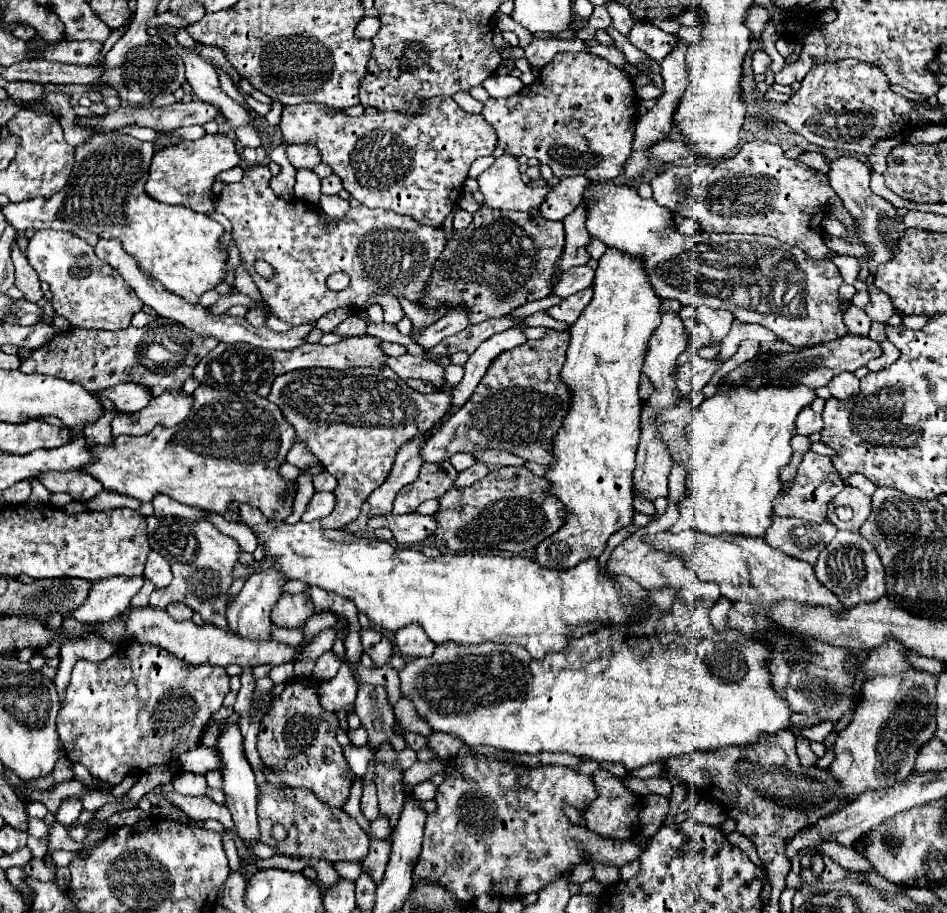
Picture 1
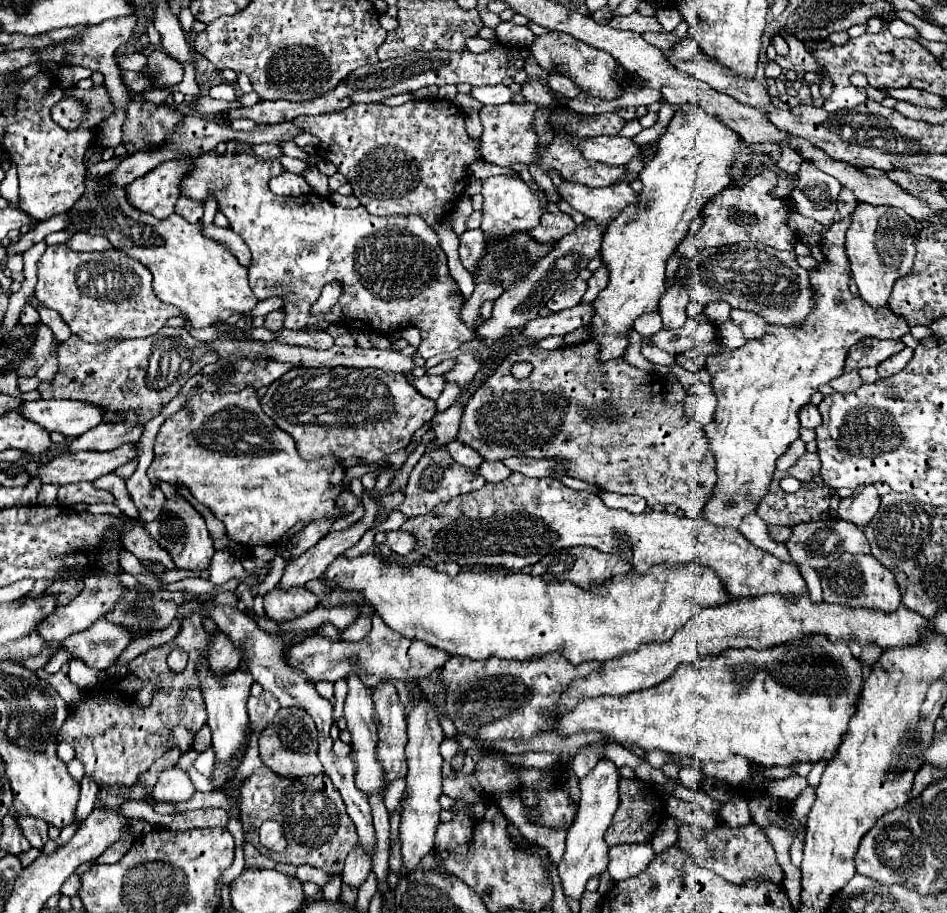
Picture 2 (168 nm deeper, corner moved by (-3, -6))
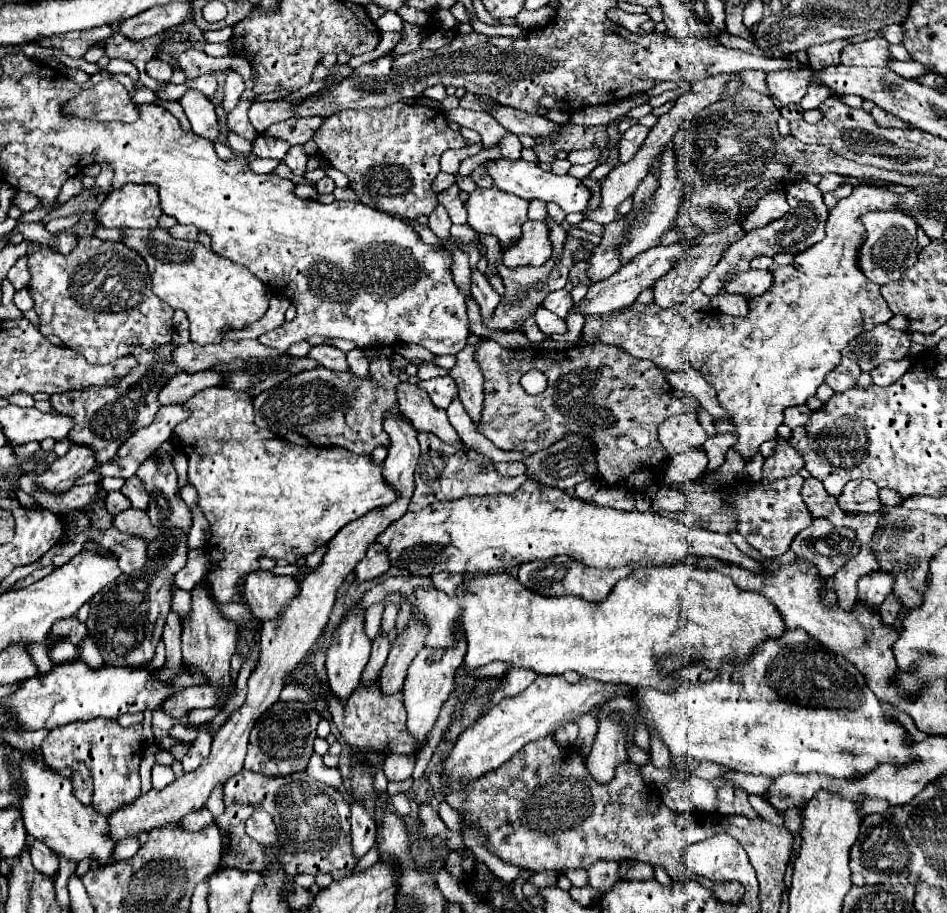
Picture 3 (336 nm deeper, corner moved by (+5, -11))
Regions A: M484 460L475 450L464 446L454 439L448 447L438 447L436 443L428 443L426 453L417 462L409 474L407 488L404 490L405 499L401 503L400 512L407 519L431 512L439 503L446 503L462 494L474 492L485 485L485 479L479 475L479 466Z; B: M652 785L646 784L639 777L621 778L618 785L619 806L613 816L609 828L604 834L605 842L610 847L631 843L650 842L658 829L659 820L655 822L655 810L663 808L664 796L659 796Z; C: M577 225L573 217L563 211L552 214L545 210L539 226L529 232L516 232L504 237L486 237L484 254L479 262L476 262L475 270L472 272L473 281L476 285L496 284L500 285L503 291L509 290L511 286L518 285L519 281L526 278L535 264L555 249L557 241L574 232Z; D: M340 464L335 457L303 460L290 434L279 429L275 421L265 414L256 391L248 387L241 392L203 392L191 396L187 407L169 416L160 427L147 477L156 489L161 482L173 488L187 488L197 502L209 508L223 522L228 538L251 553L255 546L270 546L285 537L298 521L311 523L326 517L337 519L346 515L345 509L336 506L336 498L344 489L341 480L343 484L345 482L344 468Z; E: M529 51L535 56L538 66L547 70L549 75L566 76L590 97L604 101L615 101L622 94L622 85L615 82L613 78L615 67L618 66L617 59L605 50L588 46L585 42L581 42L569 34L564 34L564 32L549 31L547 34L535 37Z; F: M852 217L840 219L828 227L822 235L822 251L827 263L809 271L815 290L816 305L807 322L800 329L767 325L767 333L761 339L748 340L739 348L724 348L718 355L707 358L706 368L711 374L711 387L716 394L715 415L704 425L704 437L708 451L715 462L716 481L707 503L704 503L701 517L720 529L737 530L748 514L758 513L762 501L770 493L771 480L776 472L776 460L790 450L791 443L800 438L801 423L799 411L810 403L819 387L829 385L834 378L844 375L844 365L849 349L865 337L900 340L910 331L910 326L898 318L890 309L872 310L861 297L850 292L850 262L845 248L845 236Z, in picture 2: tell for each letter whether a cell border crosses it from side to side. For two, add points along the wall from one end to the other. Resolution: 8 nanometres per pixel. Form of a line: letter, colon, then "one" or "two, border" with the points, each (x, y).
A: two, border (448, 447), (448, 454), (454, 461), (477, 470)
B: one
C: two, border (528, 233), (538, 241), (556, 241)
D: one
E: one
F: one

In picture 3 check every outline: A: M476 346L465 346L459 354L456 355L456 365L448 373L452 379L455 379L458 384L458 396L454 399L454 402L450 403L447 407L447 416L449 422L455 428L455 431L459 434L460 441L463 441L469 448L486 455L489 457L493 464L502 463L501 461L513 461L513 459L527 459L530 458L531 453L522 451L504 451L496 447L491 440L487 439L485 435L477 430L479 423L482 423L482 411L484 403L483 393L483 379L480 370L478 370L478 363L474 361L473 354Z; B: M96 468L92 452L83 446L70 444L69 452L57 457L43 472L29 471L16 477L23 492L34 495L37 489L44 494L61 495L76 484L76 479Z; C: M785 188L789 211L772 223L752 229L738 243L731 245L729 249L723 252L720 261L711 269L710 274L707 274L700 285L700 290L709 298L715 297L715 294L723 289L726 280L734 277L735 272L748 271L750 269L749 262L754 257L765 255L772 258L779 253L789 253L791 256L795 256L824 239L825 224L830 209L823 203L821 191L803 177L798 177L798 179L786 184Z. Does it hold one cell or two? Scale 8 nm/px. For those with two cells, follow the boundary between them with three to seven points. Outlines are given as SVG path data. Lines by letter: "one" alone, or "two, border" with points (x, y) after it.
A: two, border (458, 395), (463, 410), (476, 426)
B: one
C: one

